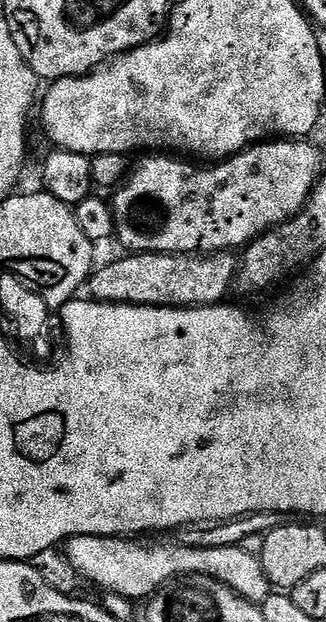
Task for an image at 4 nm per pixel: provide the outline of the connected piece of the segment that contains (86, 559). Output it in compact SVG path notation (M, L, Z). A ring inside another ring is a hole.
M71 536L66 541L66 555L79 579L93 580L105 593L133 602L147 601L158 588L181 576L209 576L237 592L252 604L263 605L270 585L258 556L246 554L240 547L191 548L173 544L143 544L140 538L123 536Z

